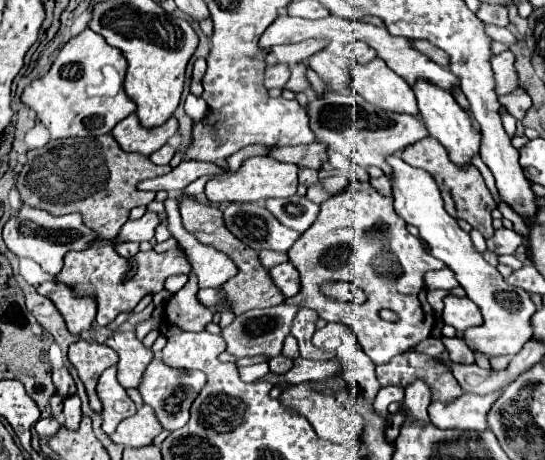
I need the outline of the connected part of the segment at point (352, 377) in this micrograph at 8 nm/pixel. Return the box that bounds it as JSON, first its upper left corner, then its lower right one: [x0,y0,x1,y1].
[312,323,381,401]

